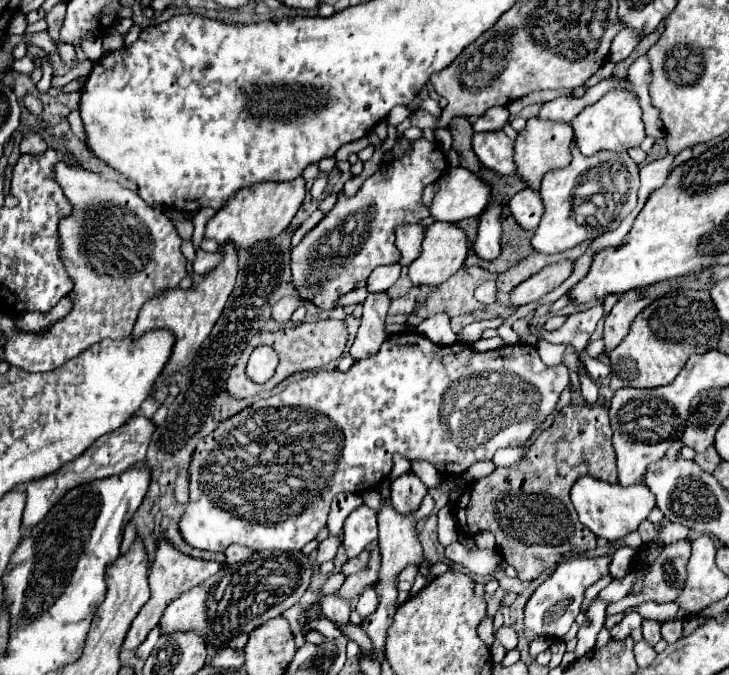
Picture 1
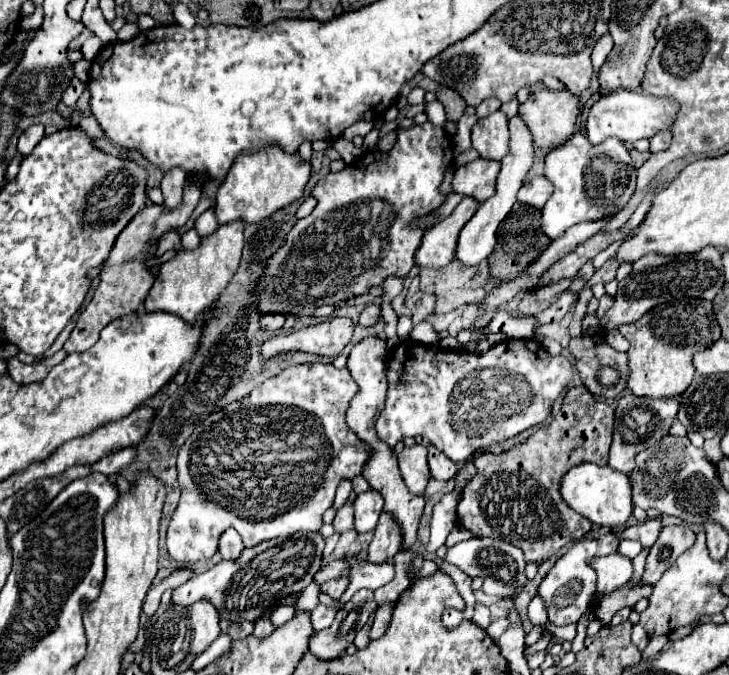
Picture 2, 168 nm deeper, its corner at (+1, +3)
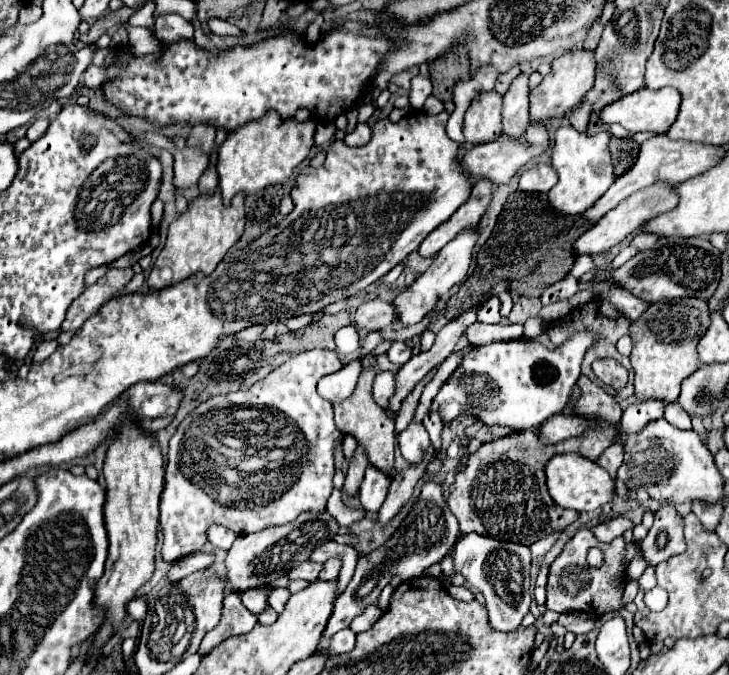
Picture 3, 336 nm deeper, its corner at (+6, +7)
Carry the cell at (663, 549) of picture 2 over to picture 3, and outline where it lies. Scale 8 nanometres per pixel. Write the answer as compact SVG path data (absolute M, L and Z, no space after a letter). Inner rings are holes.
M662 503L654 513L654 525L642 539L642 549L646 561L652 565L686 551L684 521L672 503Z

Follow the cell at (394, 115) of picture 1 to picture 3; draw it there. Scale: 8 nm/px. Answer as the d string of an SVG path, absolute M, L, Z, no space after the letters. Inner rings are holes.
M418 73L414 79L412 79L412 89L410 89L410 105L414 109L422 109L426 97L432 93L432 83L426 75Z

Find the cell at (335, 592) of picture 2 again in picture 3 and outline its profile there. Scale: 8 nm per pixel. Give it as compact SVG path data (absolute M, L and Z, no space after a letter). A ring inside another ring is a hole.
M330 557L330 561L324 563L322 571L320 571L320 579L322 581L332 581L338 577L340 573L340 567L342 567L342 559L340 557Z

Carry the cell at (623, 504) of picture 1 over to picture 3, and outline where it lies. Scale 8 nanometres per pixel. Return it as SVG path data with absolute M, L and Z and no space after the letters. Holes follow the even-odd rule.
M560 453L554 455L546 463L546 485L550 497L556 501L556 505L574 509L578 513L582 511L596 511L614 497L614 479L598 467L594 461L578 455L578 453Z

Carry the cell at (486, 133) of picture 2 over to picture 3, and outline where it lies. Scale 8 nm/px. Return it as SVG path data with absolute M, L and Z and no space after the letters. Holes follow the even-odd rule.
M486 91L474 97L464 115L464 137L468 143L488 143L502 133L502 95Z

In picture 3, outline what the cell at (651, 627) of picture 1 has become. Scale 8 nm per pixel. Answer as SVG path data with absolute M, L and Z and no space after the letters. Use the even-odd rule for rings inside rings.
M648 564L646 570L638 579L639 587L643 591L649 591L656 586L655 567Z

